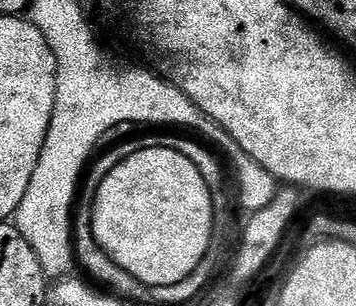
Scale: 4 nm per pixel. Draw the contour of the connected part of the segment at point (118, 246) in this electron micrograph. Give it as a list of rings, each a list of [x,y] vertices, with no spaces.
[[[159,144],[145,150],[144,147],[137,148],[130,157],[122,160],[122,164],[102,180],[92,202],[92,231],[96,242],[123,270],[130,272],[130,276],[142,280],[146,288],[169,287],[186,280],[210,248],[213,225],[212,193],[206,188],[206,180],[202,180],[202,172],[198,172],[198,168],[177,150]]]

